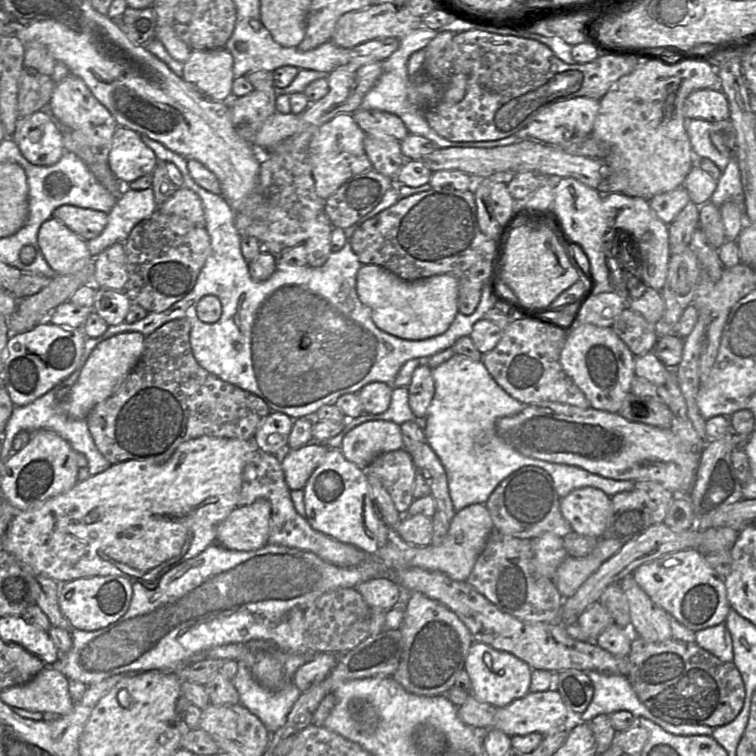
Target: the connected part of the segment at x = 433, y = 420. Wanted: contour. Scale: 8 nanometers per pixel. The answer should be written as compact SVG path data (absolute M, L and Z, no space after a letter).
M455 354L432 369L435 394L426 415L425 440L442 462L455 511L473 504L485 504L493 491L508 476L525 466L545 470L552 478L559 498L571 491L594 487L610 498L634 490L635 481L614 480L567 464L550 463L524 456L495 434L499 419L519 414L525 404L507 394L493 379L482 361Z

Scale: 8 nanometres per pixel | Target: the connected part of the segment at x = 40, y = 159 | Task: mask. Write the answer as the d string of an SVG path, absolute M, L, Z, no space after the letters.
M48 110L19 118L12 138L17 142L22 155L35 165L54 165L66 152L59 124Z

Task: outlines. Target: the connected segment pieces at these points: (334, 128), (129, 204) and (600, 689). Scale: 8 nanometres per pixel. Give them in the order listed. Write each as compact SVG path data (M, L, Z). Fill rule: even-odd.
M338 114L317 129L309 144L309 158L315 191L320 198L326 200L347 180L372 168L364 151L365 136L352 114Z
M152 187L145 190L125 188L108 213L108 223L103 232L87 241L92 257L115 243L124 243L131 230L142 220L149 218L157 208Z
M594 670L582 672L591 679L594 694L587 709L575 718L575 722L590 723L599 714L610 715L620 710L629 711L636 717L644 717L653 722L655 716L638 699L626 676Z

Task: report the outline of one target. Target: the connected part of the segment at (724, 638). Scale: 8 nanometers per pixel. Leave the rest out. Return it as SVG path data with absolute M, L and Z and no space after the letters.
M724 623L695 632L696 643L723 662L733 662L731 634Z

